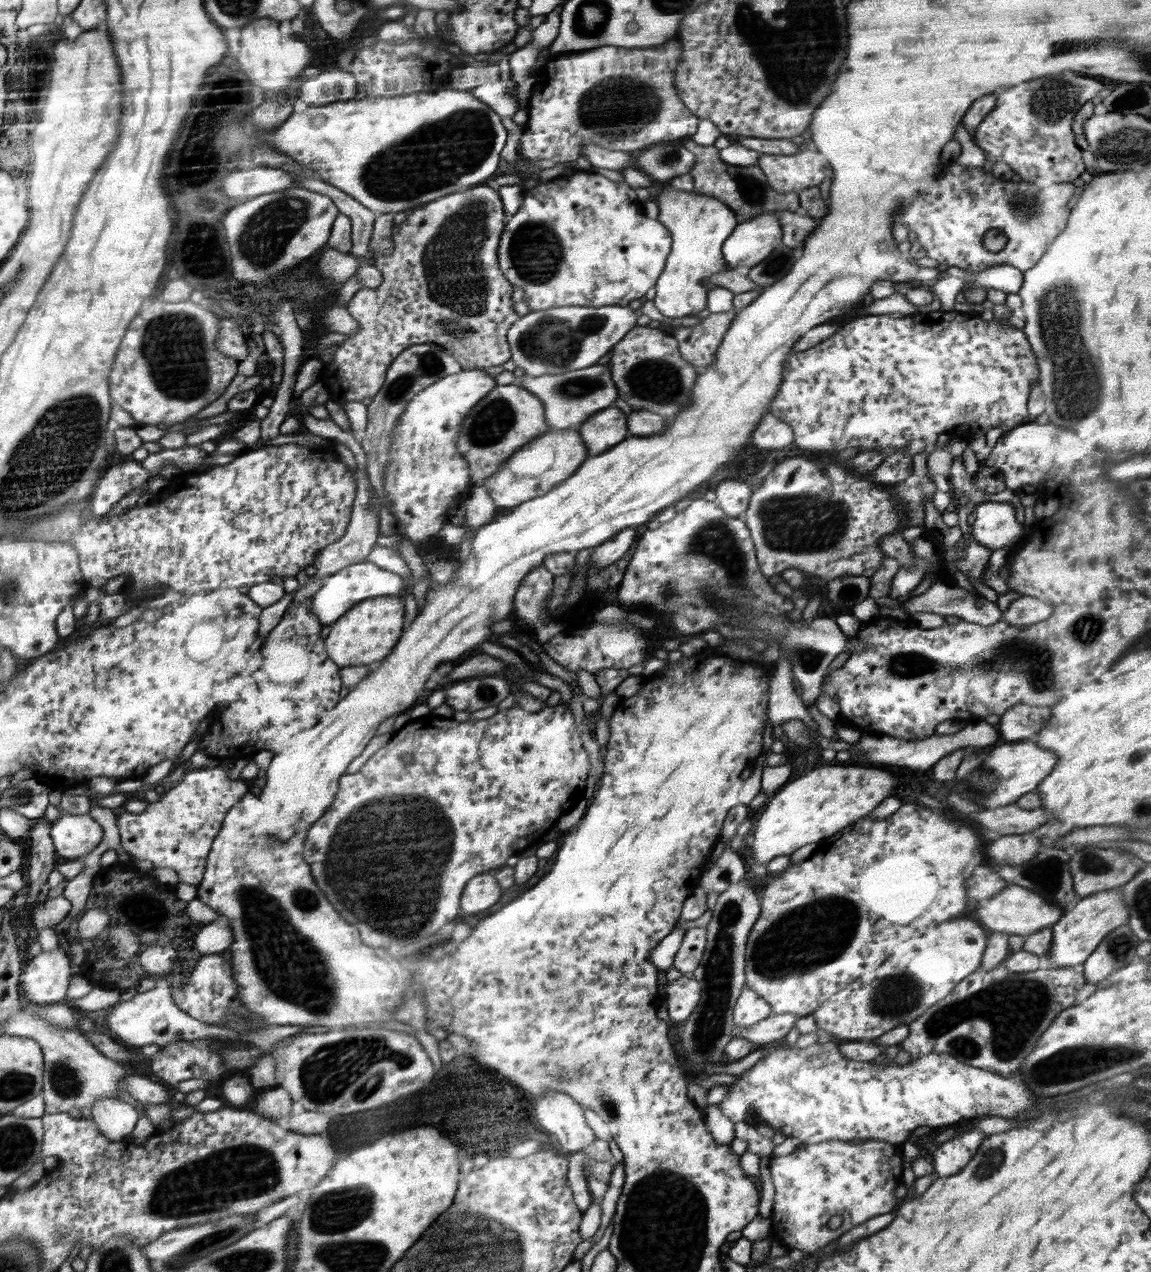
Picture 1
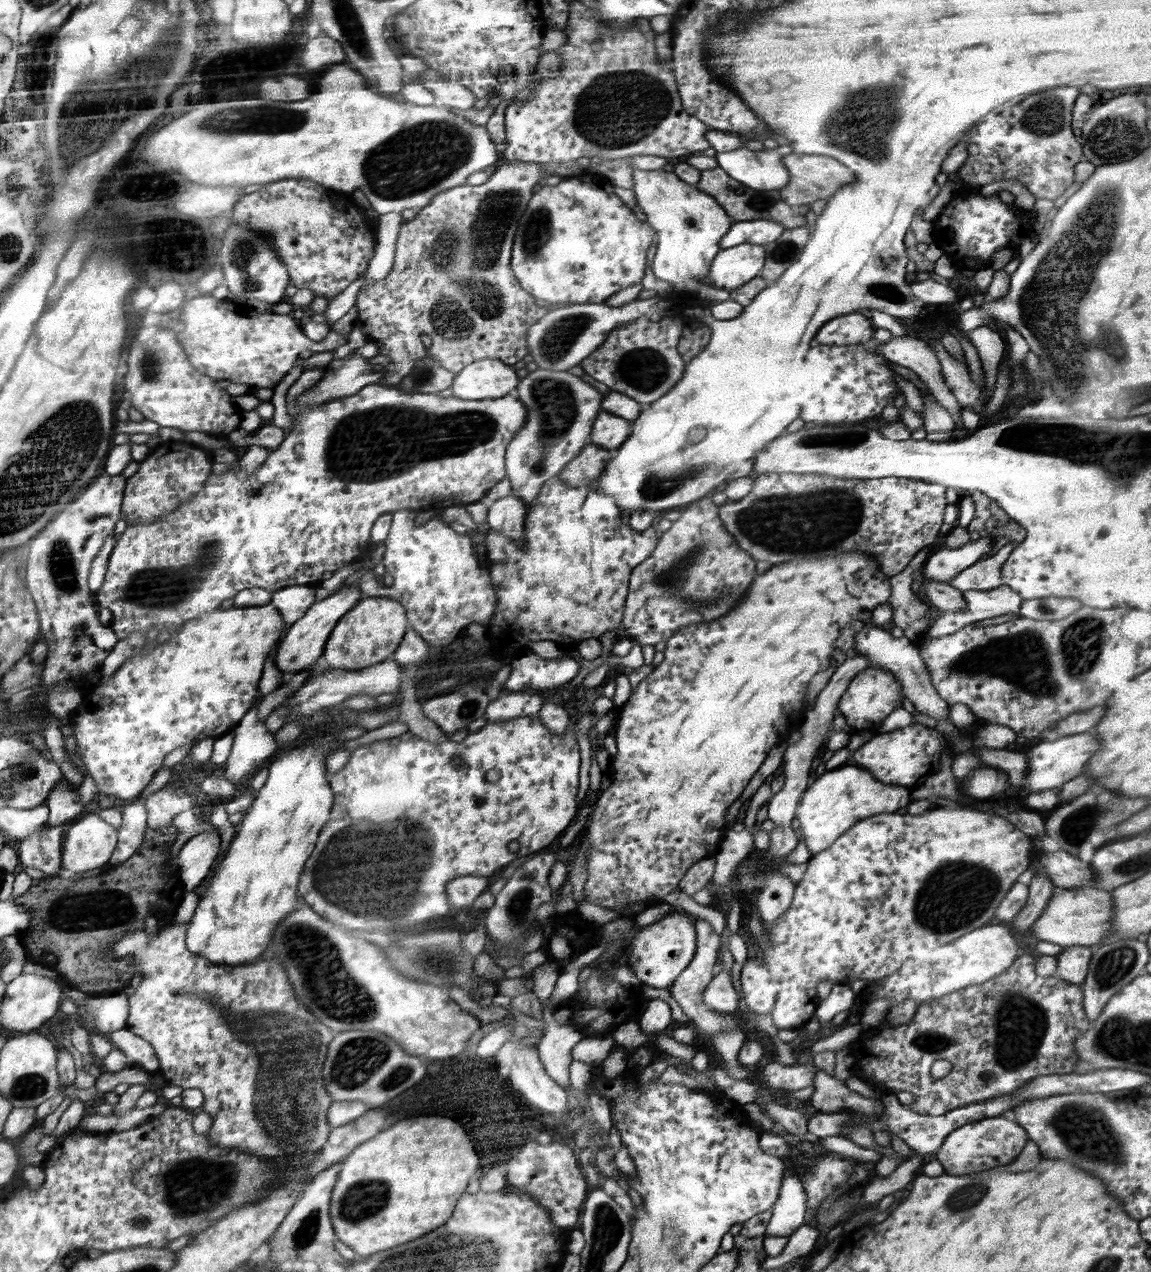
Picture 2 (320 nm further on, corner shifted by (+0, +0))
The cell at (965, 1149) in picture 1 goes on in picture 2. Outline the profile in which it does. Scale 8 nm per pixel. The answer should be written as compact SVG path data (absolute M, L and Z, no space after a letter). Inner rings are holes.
M998 1115L957 1128L943 1140L942 1146L932 1158L940 1161L946 1174L965 1176L976 1173L976 1170L986 1171L1012 1162L1028 1140L1029 1136L1020 1123L1012 1120L1009 1115Z

